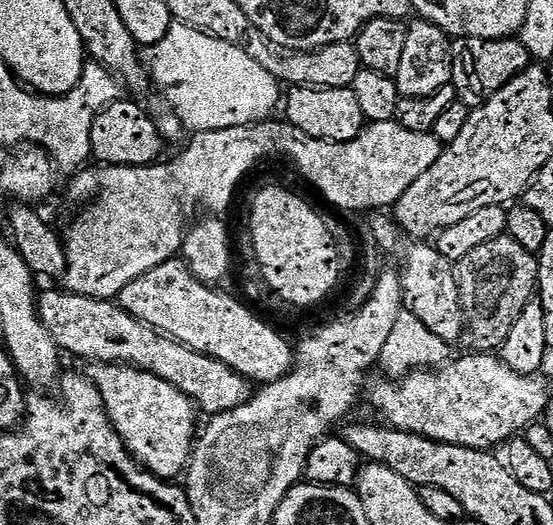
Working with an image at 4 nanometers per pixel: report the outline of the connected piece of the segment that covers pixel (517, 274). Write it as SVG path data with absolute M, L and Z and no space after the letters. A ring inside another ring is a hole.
M503 234L479 249L471 249L463 261L455 264L453 276L459 285L461 308L465 314L468 338L473 338L472 350L477 353L493 353L507 341L519 313L534 302L537 291L537 256L532 255L519 241Z

